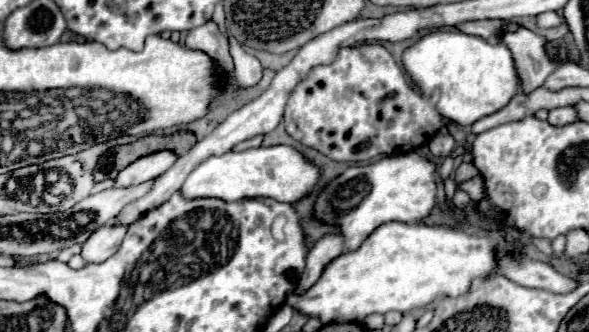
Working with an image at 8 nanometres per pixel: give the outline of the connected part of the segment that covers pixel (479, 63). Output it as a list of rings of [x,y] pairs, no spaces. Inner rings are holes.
[[[432,30],[408,46],[402,58],[404,70],[422,90],[422,96],[430,98],[430,94],[436,94],[438,112],[462,126],[470,126],[474,120],[504,108],[520,90],[510,50],[504,44],[488,44],[484,38],[464,32]]]

